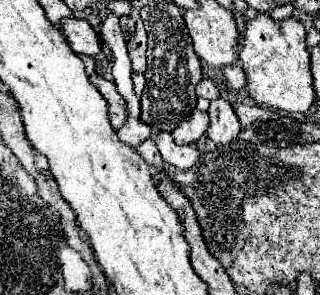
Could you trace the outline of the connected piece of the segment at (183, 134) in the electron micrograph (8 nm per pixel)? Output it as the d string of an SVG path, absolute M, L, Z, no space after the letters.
M194 111L186 121L182 121L174 131L172 137L176 143L196 143L208 129L208 113Z

